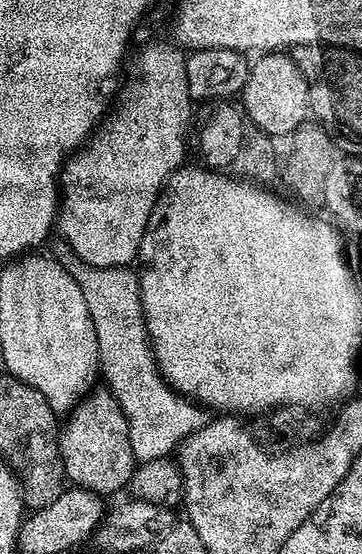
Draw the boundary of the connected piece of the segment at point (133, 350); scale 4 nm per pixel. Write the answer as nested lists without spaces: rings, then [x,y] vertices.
[[[71,250],[64,251],[60,255],[61,262],[69,264],[69,271],[78,281],[90,309],[98,337],[101,374],[106,379],[107,390],[118,401],[126,417],[131,452],[137,464],[169,458],[183,439],[204,427],[206,411],[201,404],[175,391],[160,374],[152,343],[148,340],[139,274],[131,266],[90,266],[73,260]]]

